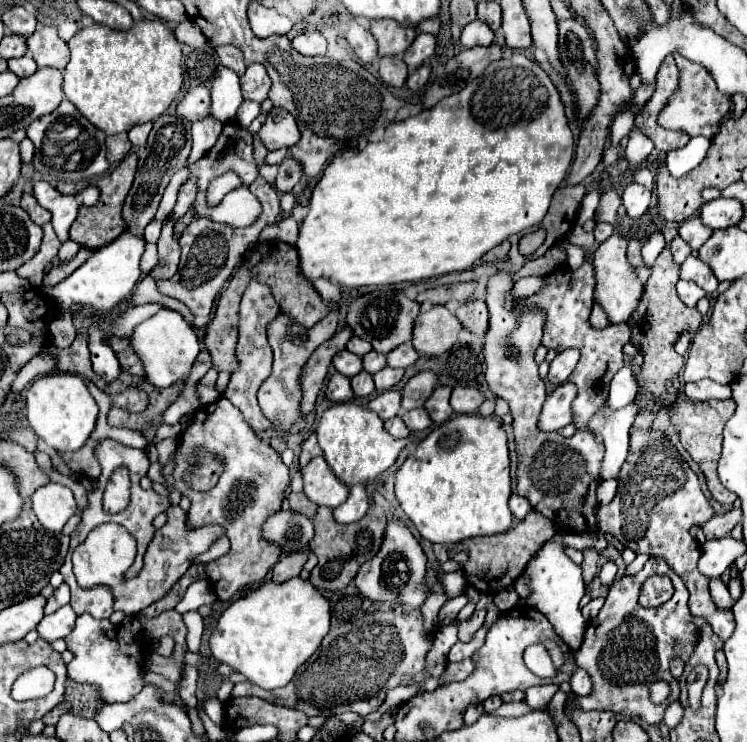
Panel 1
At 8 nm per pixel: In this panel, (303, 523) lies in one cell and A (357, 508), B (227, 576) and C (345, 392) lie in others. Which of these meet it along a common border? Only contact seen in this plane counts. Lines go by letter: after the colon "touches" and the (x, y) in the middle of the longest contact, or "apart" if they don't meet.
A: apart
B: touches (268, 541)
C: apart

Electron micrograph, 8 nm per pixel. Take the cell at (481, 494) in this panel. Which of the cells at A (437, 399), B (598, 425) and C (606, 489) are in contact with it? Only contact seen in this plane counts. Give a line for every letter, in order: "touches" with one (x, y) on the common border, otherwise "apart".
A: touches (445, 421)
B: apart
C: apart

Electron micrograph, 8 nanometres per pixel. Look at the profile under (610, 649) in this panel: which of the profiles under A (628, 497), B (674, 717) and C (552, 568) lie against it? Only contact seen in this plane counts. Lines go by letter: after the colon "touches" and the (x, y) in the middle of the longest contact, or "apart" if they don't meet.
A: touches (688, 595)
B: touches (667, 708)
C: touches (583, 637)

